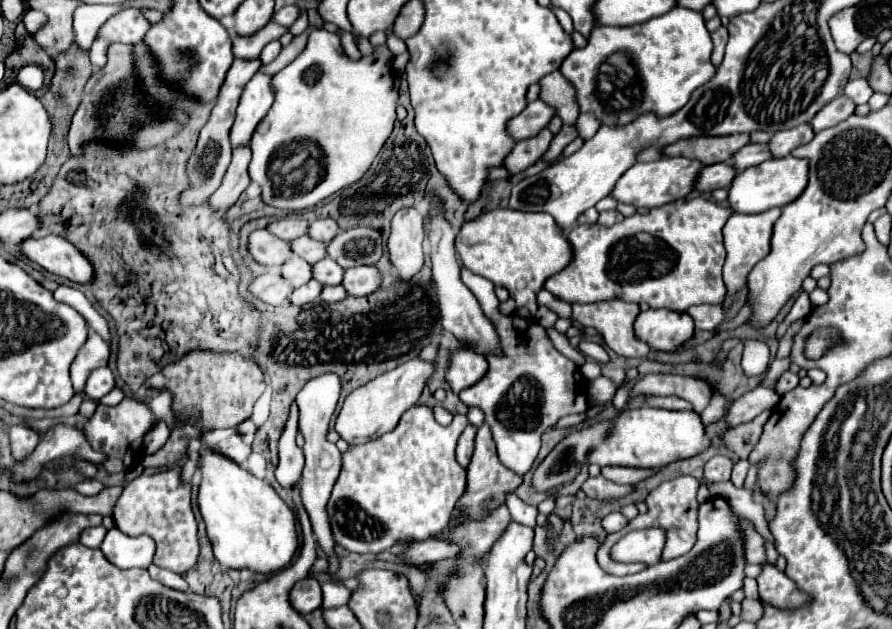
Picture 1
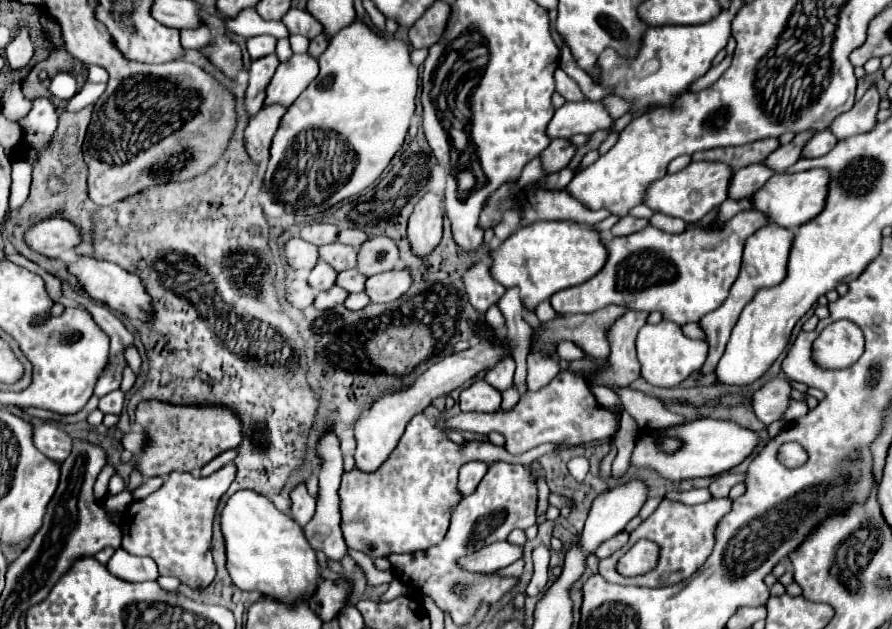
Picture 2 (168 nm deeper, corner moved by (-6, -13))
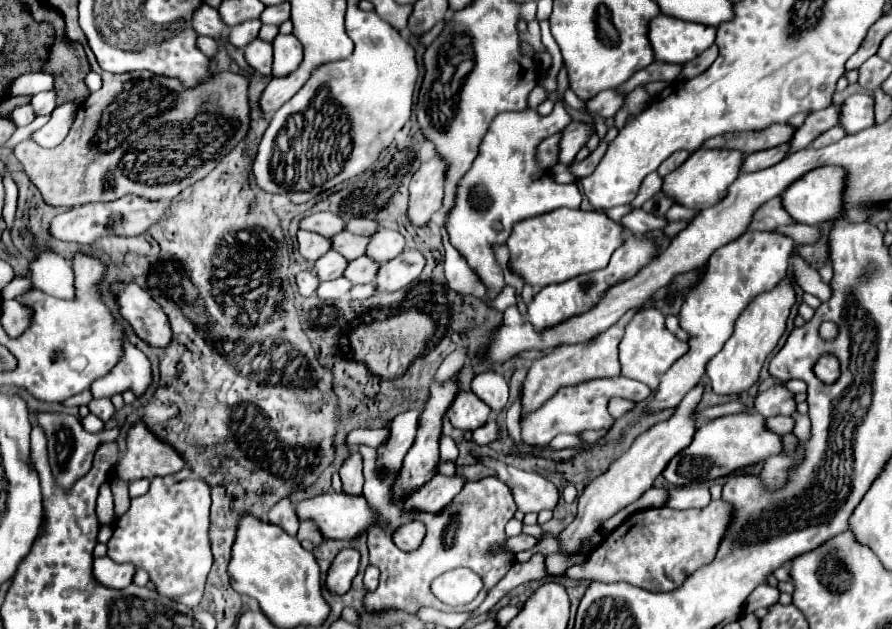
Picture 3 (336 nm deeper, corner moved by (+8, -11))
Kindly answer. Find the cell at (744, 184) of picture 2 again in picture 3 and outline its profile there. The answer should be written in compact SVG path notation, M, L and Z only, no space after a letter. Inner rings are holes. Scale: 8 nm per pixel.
M785 144L779 146L779 148L769 148L769 150L761 150L761 152L749 154L749 156L745 156L745 160L741 164L741 174L749 174L749 172L757 172L757 170L769 168L769 166L781 162L785 156L787 156L785 154Z

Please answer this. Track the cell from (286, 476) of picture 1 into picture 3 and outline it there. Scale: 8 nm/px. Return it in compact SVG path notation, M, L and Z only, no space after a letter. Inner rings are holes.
M283 498L279 500L271 510L269 510L269 516L267 516L269 522L281 526L289 536L295 536L297 530L299 530L299 516L295 512L295 504L289 500L289 498Z

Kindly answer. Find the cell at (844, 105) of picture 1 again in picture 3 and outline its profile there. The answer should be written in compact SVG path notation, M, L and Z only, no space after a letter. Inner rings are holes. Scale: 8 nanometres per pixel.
M853 94L839 108L839 126L845 134L857 134L875 124L873 96Z

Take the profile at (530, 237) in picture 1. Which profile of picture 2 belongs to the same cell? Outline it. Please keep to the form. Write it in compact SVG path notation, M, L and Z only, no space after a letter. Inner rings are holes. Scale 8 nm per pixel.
M559 220L535 222L531 226L519 228L499 248L495 248L491 256L493 278L501 282L505 288L519 286L523 304L529 310L535 310L539 302L547 300L555 292L577 286L595 276L607 260L607 248L603 244L603 236L599 230L577 222Z

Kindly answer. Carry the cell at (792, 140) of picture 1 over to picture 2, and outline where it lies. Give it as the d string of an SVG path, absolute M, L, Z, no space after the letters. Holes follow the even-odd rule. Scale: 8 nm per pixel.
M829 130L817 132L817 136L813 136L813 138L807 142L807 146L803 148L803 156L805 156L805 158L825 156L835 144L837 144L837 138L835 138Z

